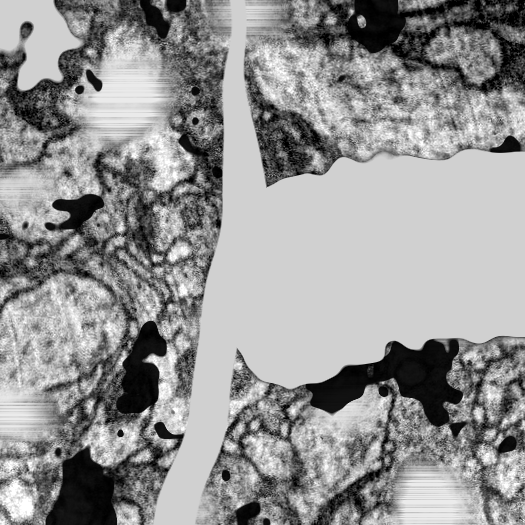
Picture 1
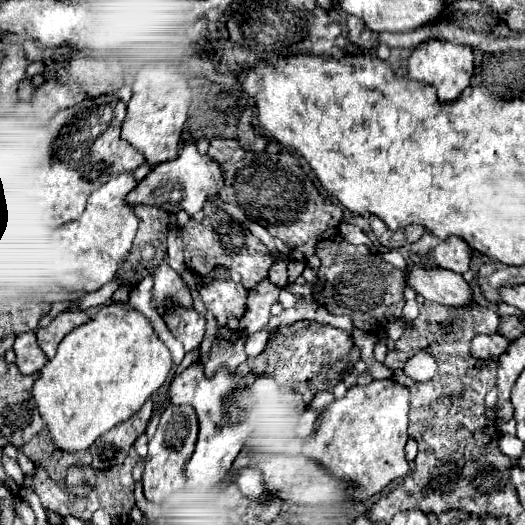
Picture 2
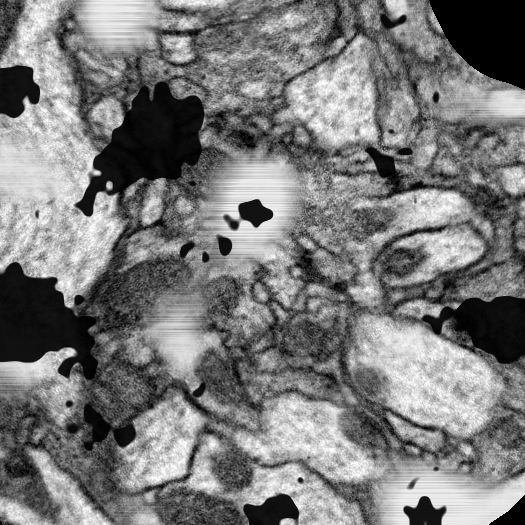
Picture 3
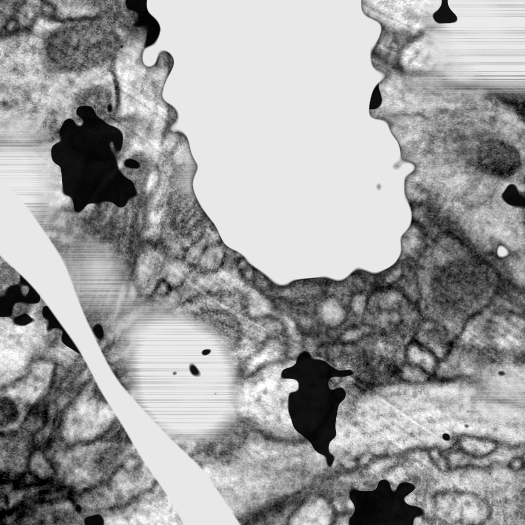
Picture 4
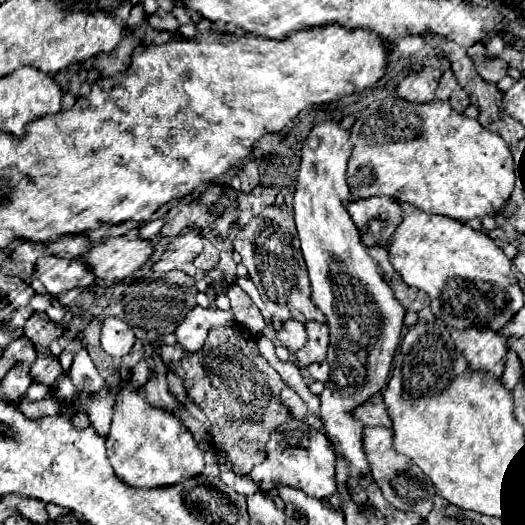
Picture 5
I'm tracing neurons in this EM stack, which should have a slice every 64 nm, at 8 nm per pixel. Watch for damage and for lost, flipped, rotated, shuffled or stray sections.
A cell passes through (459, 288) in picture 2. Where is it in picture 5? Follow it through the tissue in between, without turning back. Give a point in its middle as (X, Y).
(117, 258)

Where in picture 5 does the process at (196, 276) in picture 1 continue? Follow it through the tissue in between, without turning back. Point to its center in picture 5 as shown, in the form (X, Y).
(317, 332)

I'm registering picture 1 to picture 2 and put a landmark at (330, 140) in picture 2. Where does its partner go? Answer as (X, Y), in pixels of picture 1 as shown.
(322, 102)

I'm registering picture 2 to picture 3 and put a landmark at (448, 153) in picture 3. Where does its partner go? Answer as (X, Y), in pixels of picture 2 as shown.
(237, 509)

